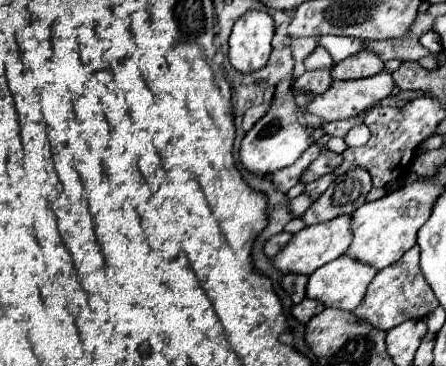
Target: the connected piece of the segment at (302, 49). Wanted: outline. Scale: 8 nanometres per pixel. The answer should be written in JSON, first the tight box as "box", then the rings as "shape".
{"box":[290,37,318,67],"shape":[[[306,37],[306,39],[292,39],[290,43],[290,49],[292,49],[292,55],[296,59],[296,65],[302,67],[302,61],[314,51],[314,47],[318,45],[318,39],[316,37]]]}

